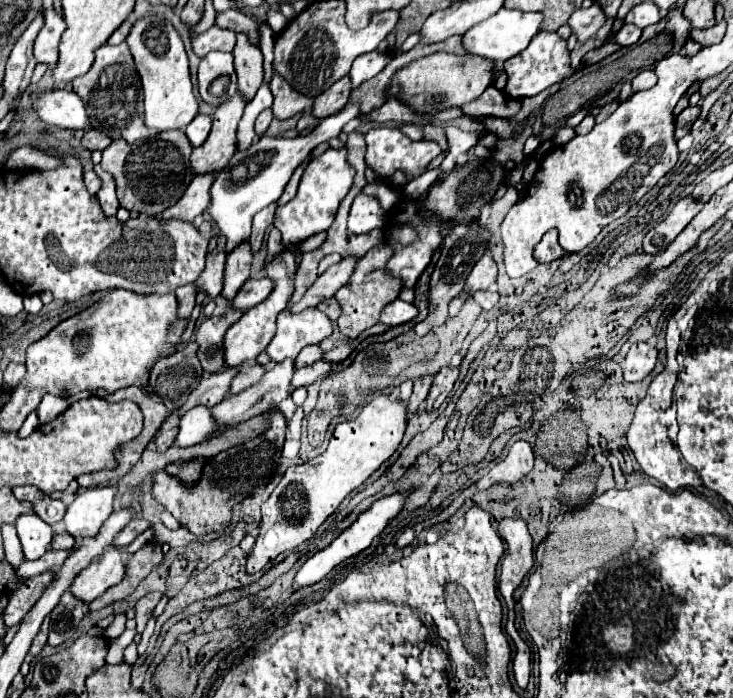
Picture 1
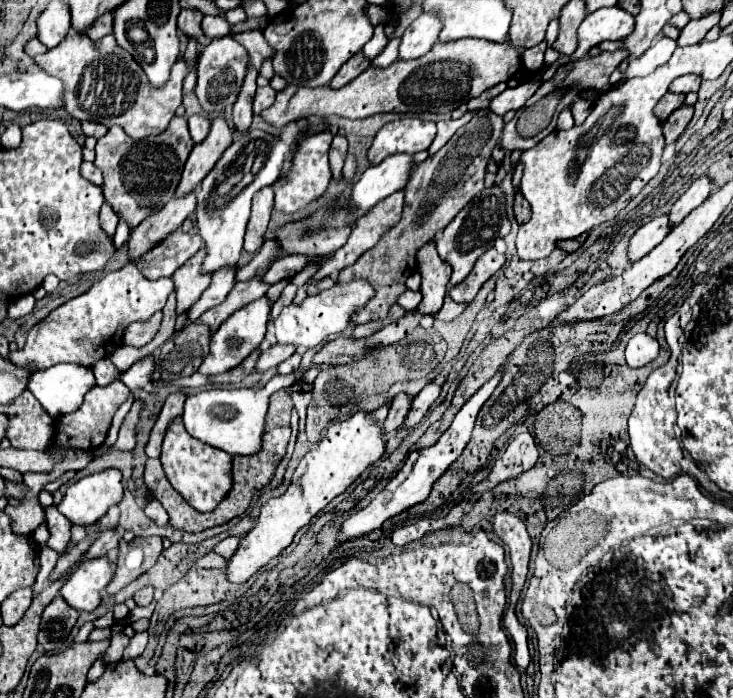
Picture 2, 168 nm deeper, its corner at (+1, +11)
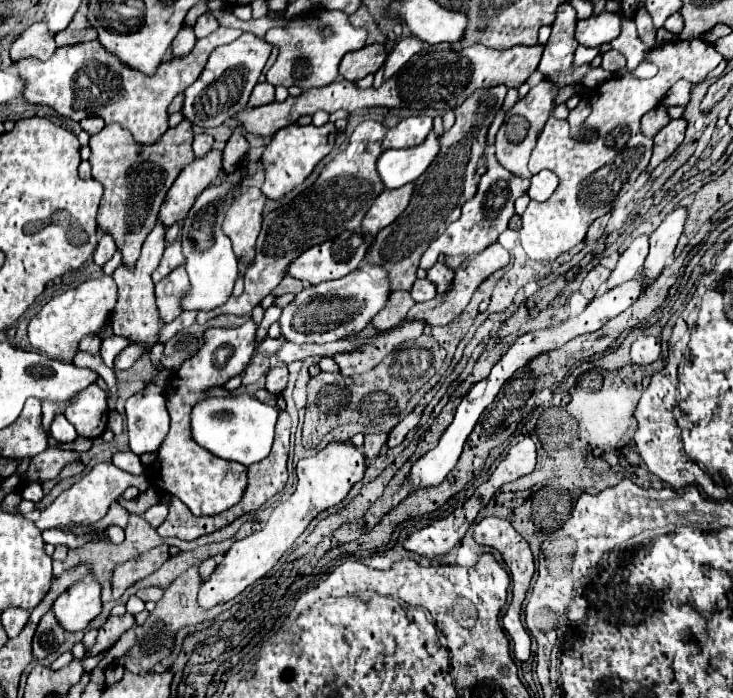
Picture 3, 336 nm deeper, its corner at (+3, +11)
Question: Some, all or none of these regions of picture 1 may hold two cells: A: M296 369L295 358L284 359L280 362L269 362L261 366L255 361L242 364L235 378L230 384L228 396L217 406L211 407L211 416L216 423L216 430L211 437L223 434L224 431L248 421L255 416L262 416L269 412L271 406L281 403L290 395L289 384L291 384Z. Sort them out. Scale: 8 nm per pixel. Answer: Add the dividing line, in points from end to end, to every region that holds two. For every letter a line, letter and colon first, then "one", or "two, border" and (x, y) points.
A: two, border (264, 366), (263, 373), (257, 382), (228, 396)

